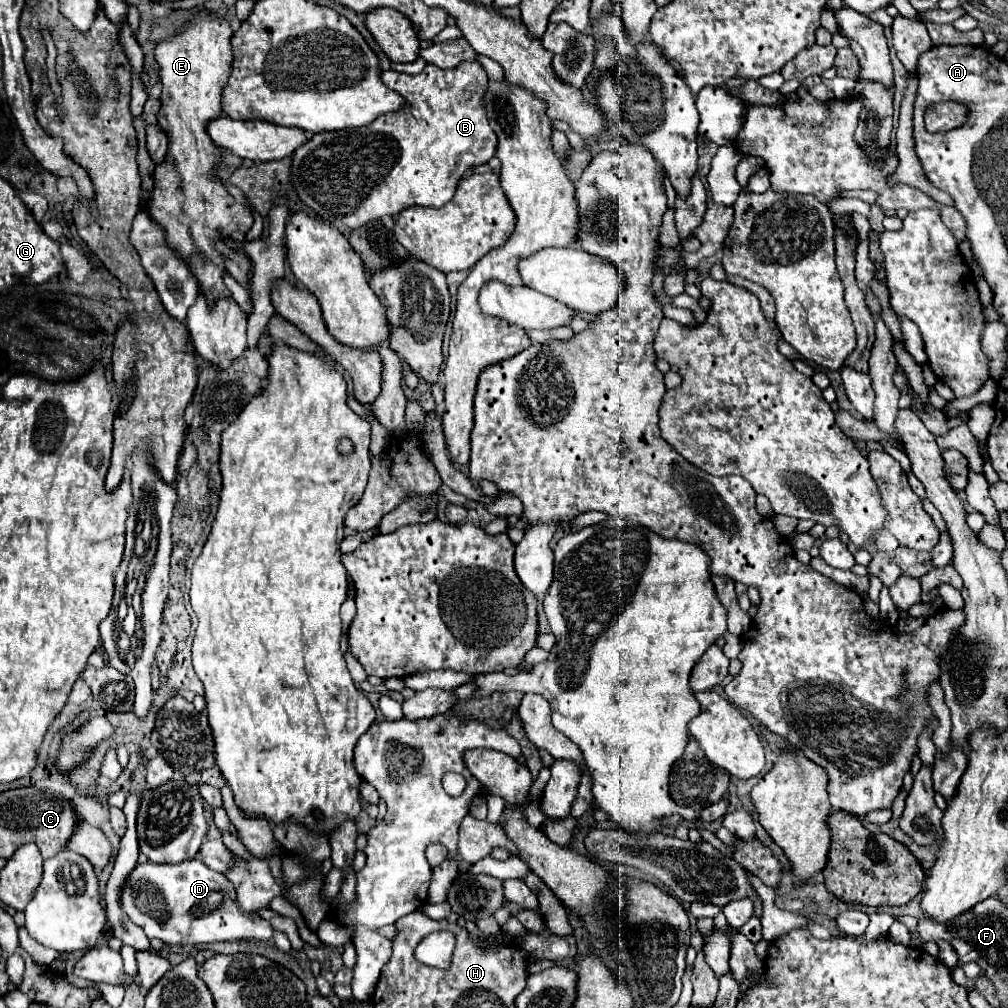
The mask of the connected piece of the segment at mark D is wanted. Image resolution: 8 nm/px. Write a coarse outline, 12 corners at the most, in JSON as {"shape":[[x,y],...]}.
{"shape":[[204,862],[138,864],[120,904],[164,944],[270,940]]}

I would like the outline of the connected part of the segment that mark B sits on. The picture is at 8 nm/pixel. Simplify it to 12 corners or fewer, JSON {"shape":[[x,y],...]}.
{"shape":[[480,62],[382,70],[398,112],[314,134],[298,198],[358,228],[440,208],[498,146]]}

